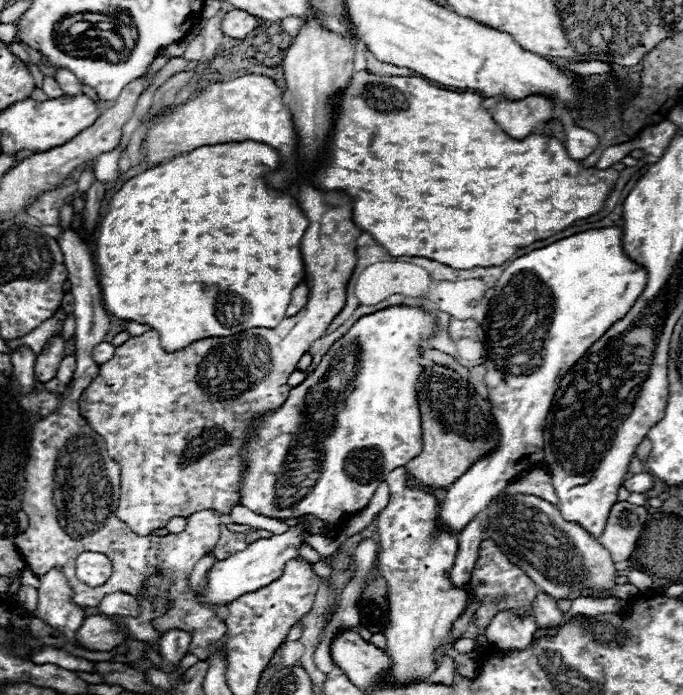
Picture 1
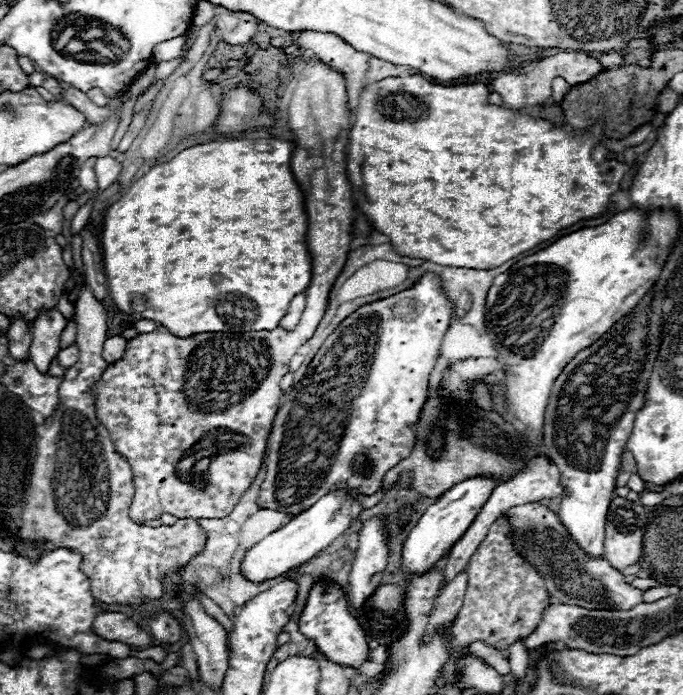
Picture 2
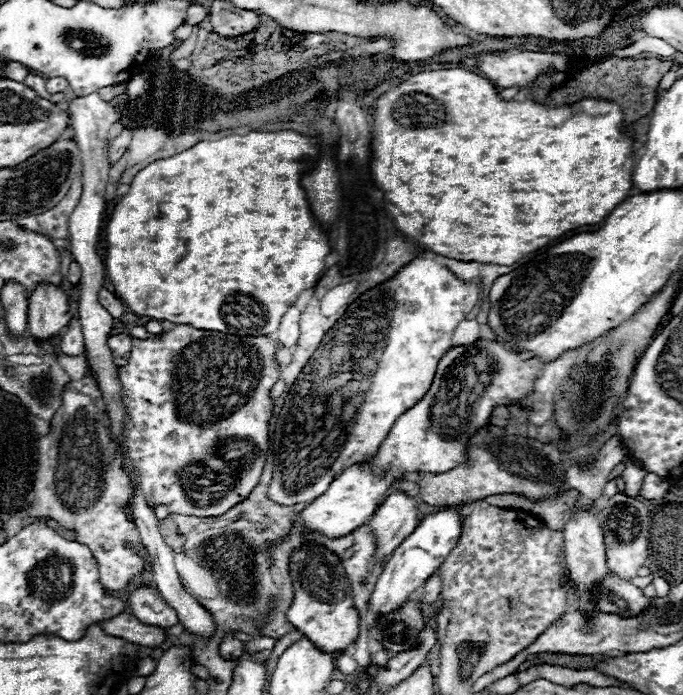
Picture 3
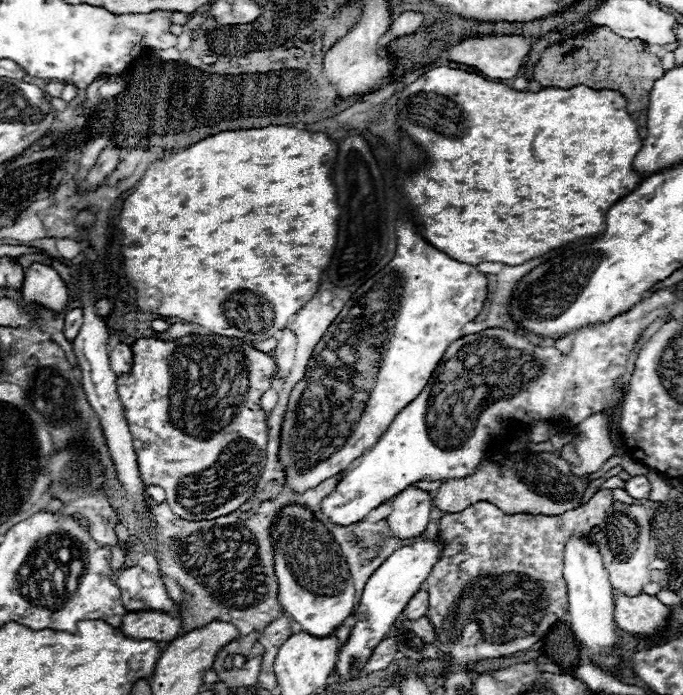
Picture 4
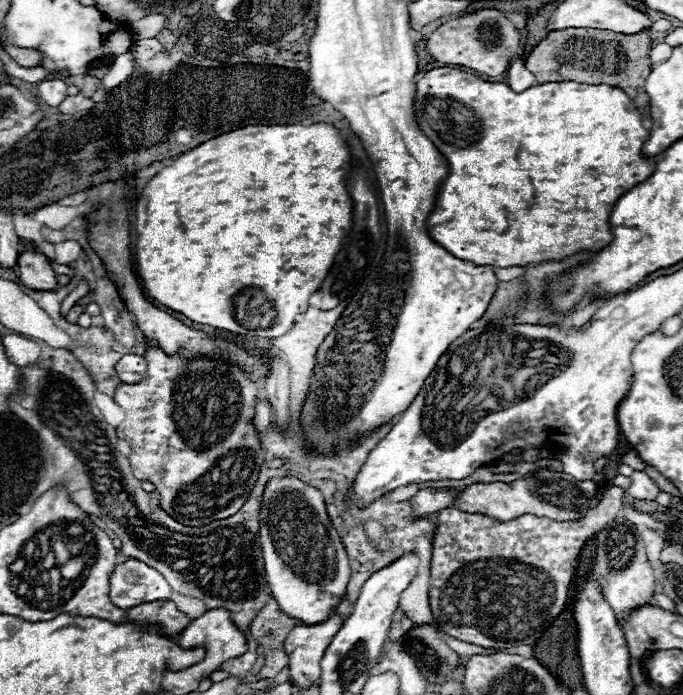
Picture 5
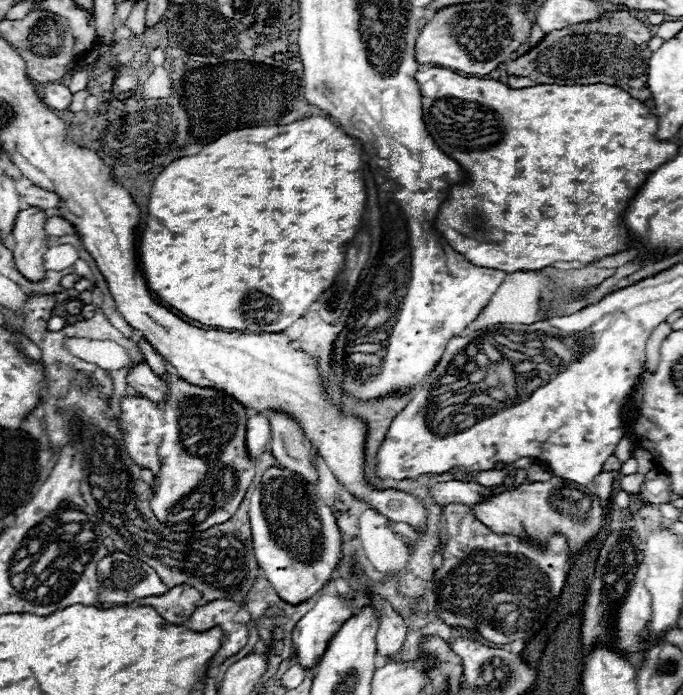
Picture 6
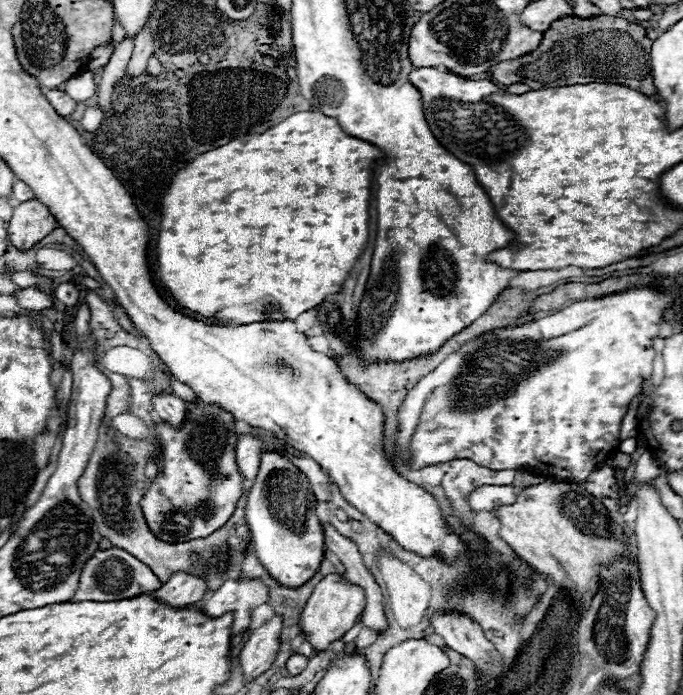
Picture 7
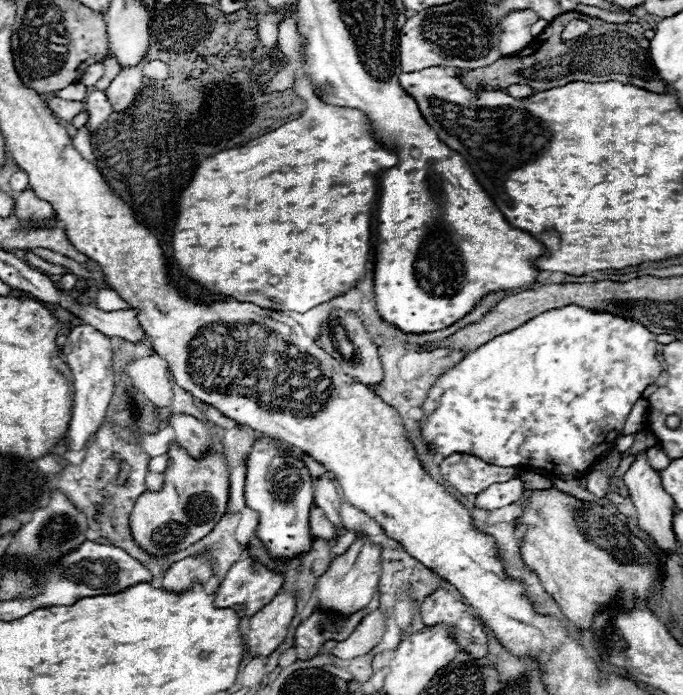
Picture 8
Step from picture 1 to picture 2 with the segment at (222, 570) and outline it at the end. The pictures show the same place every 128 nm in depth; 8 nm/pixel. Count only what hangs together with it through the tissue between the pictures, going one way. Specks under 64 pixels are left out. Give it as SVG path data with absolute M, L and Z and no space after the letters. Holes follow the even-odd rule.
M348 488L322 496L314 506L310 506L308 510L304 510L296 518L292 518L286 526L282 526L280 530L268 534L264 540L254 544L240 562L240 574L254 584L262 584L262 582L268 582L268 580L274 580L274 578L286 574L292 566L298 566L298 564L310 560L314 554L318 554L322 548L326 548L332 540L342 536L346 532L346 528L350 526L350 522L356 520L360 512L362 512L362 508L350 496Z

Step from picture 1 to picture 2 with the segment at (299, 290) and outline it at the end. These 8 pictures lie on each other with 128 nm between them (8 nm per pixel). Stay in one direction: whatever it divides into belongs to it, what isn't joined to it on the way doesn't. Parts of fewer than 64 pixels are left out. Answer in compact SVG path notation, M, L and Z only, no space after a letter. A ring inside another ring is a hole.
M304 294L294 296L292 302L290 302L290 306L288 306L286 316L280 320L280 326L286 328L286 330L292 330L298 324L298 320L300 320L300 316L304 312L304 306L306 306L306 296Z

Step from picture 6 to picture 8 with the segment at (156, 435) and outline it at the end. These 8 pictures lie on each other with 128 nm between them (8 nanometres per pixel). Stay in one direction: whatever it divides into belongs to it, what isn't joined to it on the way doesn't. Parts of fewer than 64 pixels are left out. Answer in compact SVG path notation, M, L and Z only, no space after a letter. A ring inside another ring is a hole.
M172 442L168 448L168 456L170 458L168 468L164 472L166 480L162 490L144 492L136 500L130 518L134 540L154 556L180 552L210 534L226 514L230 494L228 462L224 454L216 448L210 448L200 460L196 460L184 448L180 448L180 444Z

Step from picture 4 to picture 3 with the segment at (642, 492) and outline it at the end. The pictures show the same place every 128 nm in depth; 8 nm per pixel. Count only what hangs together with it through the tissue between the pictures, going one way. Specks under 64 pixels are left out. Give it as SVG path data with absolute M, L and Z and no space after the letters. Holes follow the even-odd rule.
M628 462L626 464L626 470L622 472L622 478L624 478L624 484L626 484L626 494L628 496L638 496L638 490L642 486L642 480L646 476L646 470L634 462Z

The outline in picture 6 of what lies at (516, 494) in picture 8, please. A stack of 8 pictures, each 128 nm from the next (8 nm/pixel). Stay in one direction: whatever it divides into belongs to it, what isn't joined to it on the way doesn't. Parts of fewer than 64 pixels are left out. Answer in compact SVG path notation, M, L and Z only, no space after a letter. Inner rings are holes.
M458 480L442 482L442 484L436 484L430 488L430 496L432 496L434 504L438 504L438 506L446 506L446 504L472 506L472 504L480 502L482 498L492 496L496 492L498 490L486 490L484 486L474 484L474 482L458 482Z

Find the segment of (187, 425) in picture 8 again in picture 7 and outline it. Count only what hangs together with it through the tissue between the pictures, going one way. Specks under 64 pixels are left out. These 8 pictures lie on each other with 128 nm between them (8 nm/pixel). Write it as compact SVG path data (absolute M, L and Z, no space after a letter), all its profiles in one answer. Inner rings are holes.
M168 392L154 394L152 406L154 406L156 414L160 416L160 420L170 422L174 426L180 426L186 416L186 402L174 394L168 394Z

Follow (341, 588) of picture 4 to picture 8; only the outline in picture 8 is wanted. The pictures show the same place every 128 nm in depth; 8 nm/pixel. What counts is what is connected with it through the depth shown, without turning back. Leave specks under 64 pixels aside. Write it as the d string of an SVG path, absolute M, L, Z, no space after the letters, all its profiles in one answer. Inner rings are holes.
M274 438L256 440L248 454L246 474L246 506L256 510L256 536L274 560L290 560L312 550L312 534L308 526L312 508L312 478L302 460L282 452L282 442Z

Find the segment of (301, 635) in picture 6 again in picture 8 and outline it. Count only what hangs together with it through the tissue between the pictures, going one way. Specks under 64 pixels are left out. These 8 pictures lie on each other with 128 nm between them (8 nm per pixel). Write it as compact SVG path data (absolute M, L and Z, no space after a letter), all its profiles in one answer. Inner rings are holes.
M356 540L342 556L334 558L330 568L316 582L316 608L322 612L334 612L340 616L350 616L372 600L376 584L380 580L380 548L368 540Z

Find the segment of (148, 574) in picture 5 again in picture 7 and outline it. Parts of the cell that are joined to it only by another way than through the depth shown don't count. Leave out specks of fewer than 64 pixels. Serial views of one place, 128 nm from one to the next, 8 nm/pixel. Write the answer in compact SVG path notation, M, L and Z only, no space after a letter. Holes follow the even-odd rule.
M110 548L110 550L98 550L84 566L82 578L80 578L80 588L74 594L74 602L82 600L94 600L94 602L110 602L110 600L126 600L134 598L146 592L154 592L162 586L158 576L142 564L138 558L130 556L122 548Z

